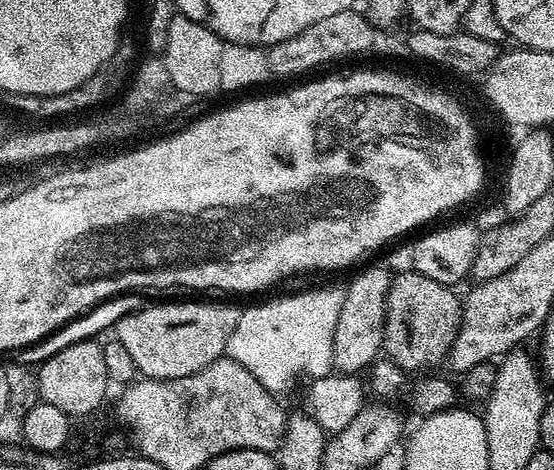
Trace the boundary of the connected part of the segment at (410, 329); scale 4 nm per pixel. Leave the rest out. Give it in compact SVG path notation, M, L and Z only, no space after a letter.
M406 271L392 279L387 295L382 351L404 372L419 374L422 368L435 370L439 363L446 361L455 335L459 333L461 300L455 297L454 287L433 282L433 278L425 278L420 272Z

